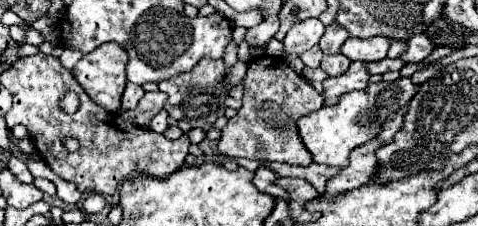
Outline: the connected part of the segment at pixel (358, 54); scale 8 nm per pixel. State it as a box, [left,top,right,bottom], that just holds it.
[341,38,391,62]

